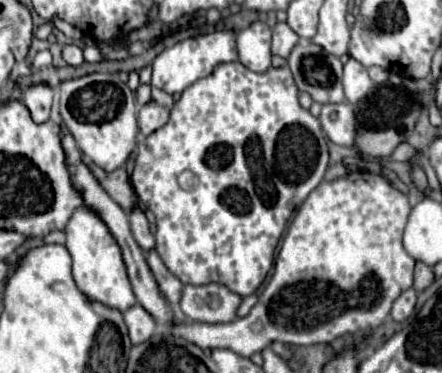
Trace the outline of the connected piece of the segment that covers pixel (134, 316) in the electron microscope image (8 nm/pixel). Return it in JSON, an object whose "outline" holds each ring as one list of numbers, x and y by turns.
{"outline":[[138,303,132,305,128,311,124,311,124,321,130,331,132,345,138,345,138,343,146,341,146,337,152,337,154,329,156,329,154,317]]}

